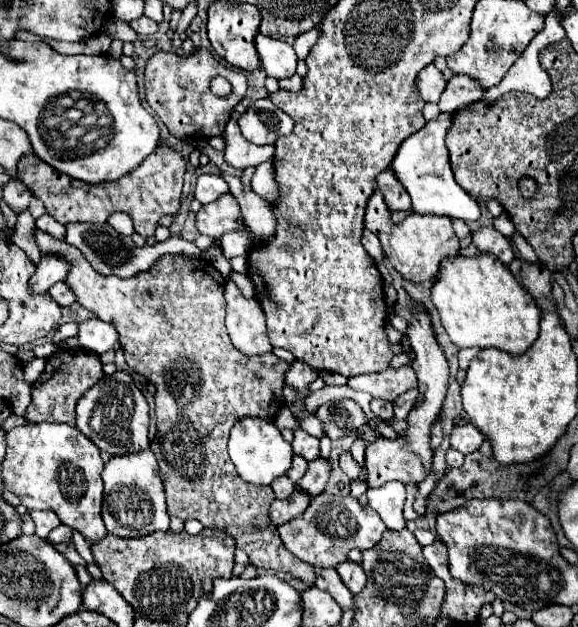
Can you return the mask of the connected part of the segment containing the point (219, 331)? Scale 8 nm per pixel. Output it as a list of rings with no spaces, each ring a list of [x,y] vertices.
[[[35,229],[33,237],[41,255],[57,255],[71,265],[69,275],[65,277],[65,285],[71,287],[77,303],[89,309],[101,321],[109,321],[117,327],[129,367],[147,377],[147,381],[155,385],[157,435],[155,441],[151,443],[151,451],[159,461],[169,517],[179,517],[183,521],[197,519],[205,527],[217,527],[221,531],[229,531],[229,535],[233,535],[235,539],[235,547],[245,551],[255,567],[287,571],[293,577],[305,581],[307,585],[315,585],[315,569],[295,559],[295,555],[291,555],[281,545],[277,527],[269,521],[267,511],[271,501],[275,499],[271,487],[253,487],[253,483],[245,483],[237,475],[227,455],[229,431],[237,419],[245,415],[267,415],[267,419],[273,419],[273,415],[281,409],[281,405],[285,405],[283,389],[279,387],[283,387],[283,375],[289,365],[283,359],[275,357],[273,353],[247,357],[233,347],[225,327],[225,297],[223,297],[225,277],[203,257],[187,257],[187,255],[163,255],[149,271],[139,273],[131,279],[105,277],[99,275],[87,263],[87,259],[81,255],[77,247],[53,239],[49,233],[39,229]]]

